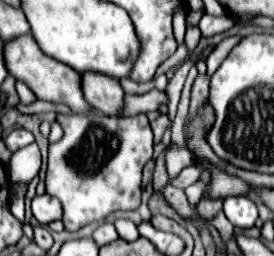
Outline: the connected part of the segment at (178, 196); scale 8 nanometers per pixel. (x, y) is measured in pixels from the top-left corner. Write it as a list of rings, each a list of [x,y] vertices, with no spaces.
[[[169,182],[164,186],[162,193],[166,200],[177,210],[177,212],[190,219],[200,218],[201,215],[190,208],[188,198],[183,189],[172,186]]]

